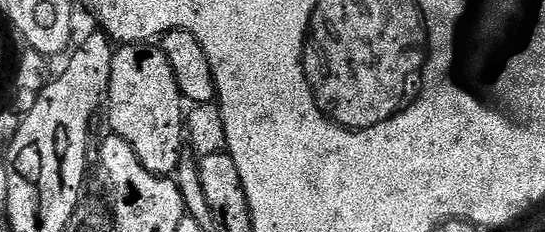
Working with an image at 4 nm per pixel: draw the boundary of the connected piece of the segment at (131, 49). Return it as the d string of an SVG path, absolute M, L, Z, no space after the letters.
M149 42L128 44L113 52L109 105L109 130L132 145L140 165L153 175L173 176L184 157L184 100L161 46Z

